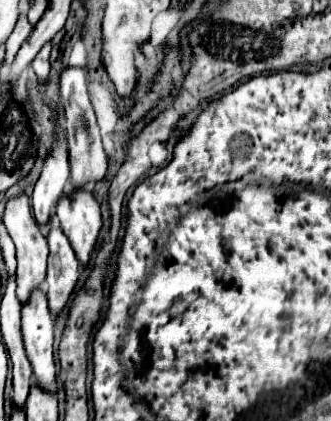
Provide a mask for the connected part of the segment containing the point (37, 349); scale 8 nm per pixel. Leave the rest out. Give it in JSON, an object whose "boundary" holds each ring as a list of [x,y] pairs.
{"boundary":[[[37,287],[33,295],[29,295],[29,303],[21,307],[21,327],[23,341],[29,363],[35,373],[35,381],[39,387],[55,393],[55,359],[53,359],[53,315],[47,307],[45,287]]]}

